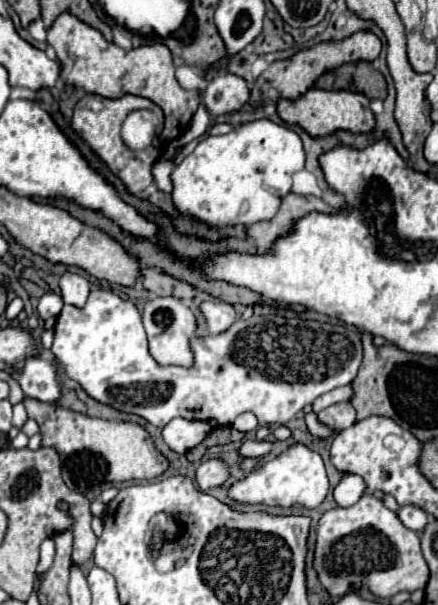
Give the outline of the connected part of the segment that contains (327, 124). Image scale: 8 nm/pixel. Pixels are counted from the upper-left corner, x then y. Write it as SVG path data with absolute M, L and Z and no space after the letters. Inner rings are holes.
M309 88L295 100L281 98L277 102L277 114L287 124L299 124L311 136L327 136L335 130L351 130L351 132L371 132L375 128L375 118L369 108L369 98L351 92L351 90L319 90Z

